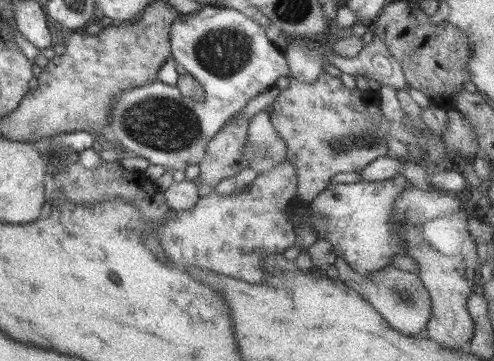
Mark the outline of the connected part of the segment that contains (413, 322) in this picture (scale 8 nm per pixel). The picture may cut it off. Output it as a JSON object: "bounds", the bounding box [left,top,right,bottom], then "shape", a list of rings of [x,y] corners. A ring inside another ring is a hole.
{"bounds":[334,256,431,336],"shape":[[[336,256],[334,267],[338,278],[345,286],[359,293],[382,317],[393,330],[413,336],[424,334],[431,314],[430,298],[425,285],[415,276],[415,273],[397,269],[393,265],[384,266],[369,275],[361,275],[347,264],[343,258]]]}

